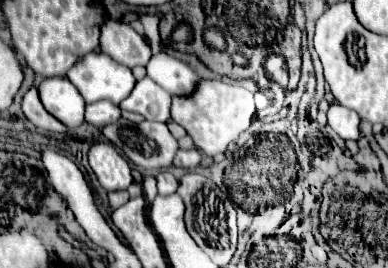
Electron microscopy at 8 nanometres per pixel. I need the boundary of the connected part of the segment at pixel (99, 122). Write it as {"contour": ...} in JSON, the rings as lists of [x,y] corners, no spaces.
{"contour":[[[96,101],[86,105],[86,121],[98,129],[102,129],[108,123],[114,123],[120,119],[120,107],[108,101]]]}

